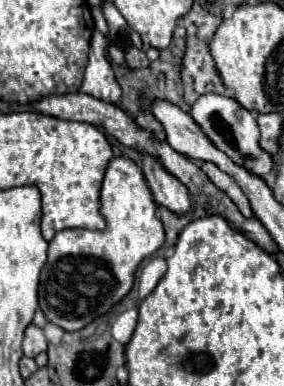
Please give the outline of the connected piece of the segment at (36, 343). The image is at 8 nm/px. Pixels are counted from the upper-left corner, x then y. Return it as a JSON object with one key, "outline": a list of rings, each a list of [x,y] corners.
{"outline":[[[30,324],[26,328],[26,336],[24,336],[24,354],[28,358],[36,358],[40,352],[46,352],[46,348],[48,348],[48,342],[46,342],[44,330]]]}

